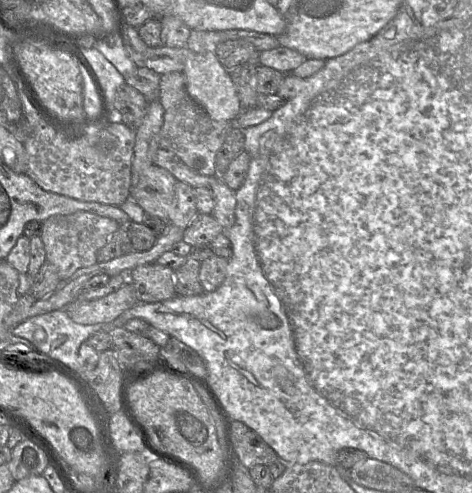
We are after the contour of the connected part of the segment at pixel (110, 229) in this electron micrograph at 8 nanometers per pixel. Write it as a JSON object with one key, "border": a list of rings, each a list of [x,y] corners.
{"border":[[[84,211],[49,217],[41,222],[39,234],[44,245],[46,262],[56,268],[59,280],[66,279],[77,269],[97,263],[98,250],[119,227],[120,225],[110,218]]]}

